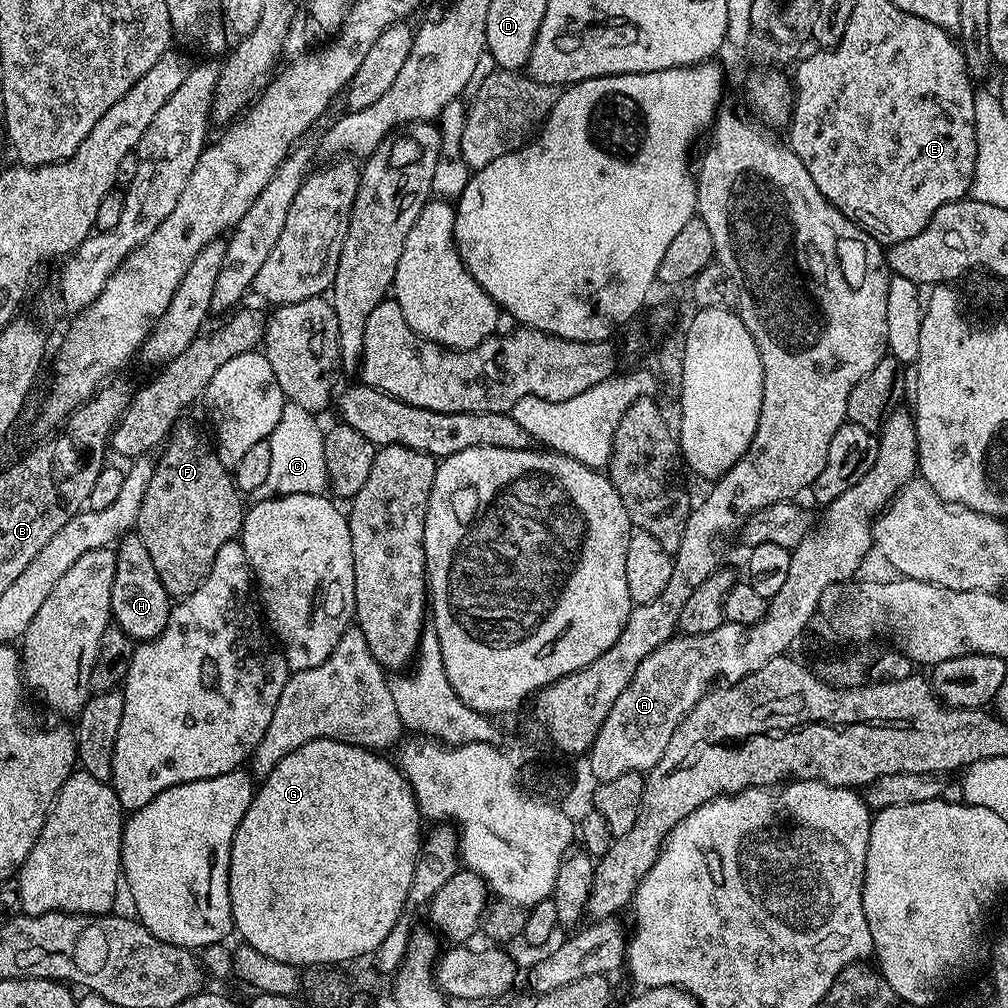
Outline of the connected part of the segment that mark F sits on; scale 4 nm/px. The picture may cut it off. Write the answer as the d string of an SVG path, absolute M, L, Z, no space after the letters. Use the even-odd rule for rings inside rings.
M188 418L177 422L162 445L160 461L155 461L150 486L146 486L146 498L142 498L142 506L138 510L135 535L142 538L142 546L146 546L150 562L154 562L154 570L158 570L162 586L172 598L189 596L203 584L214 566L218 550L222 550L226 542L237 539L240 527L244 525L246 504L240 501L242 493L236 486L233 473L222 466L213 441L209 437L208 440L200 433L199 426L191 424Z

